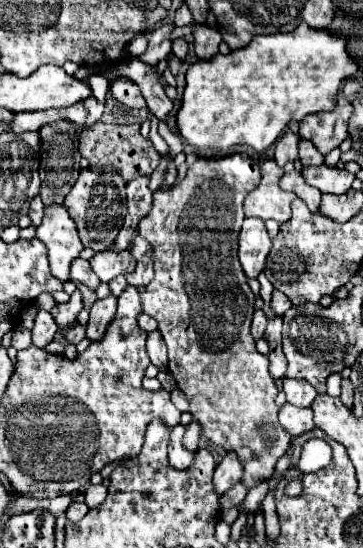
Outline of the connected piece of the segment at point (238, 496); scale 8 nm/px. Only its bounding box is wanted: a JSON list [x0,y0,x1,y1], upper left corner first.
[219,482,247,508]

